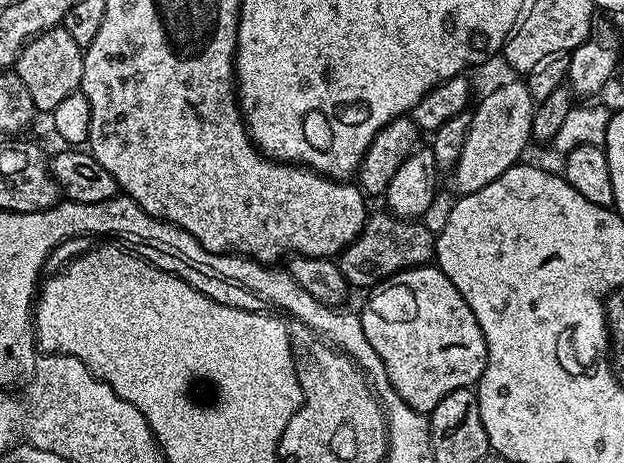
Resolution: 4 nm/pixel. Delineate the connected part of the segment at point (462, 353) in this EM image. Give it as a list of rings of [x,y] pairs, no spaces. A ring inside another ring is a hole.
[[[415,266],[398,272],[375,287],[374,294],[377,298],[372,302],[370,337],[382,364],[386,364],[386,376],[394,392],[398,392],[410,408],[428,416],[450,393],[475,387],[486,368],[486,340],[482,328],[478,328],[478,320],[474,320],[474,312],[470,312],[470,304],[462,300],[462,292],[454,288],[439,266]]]

